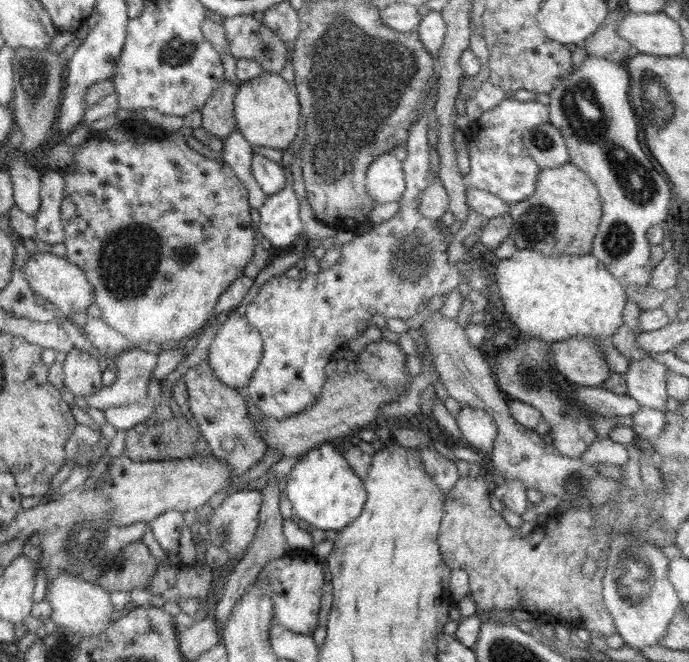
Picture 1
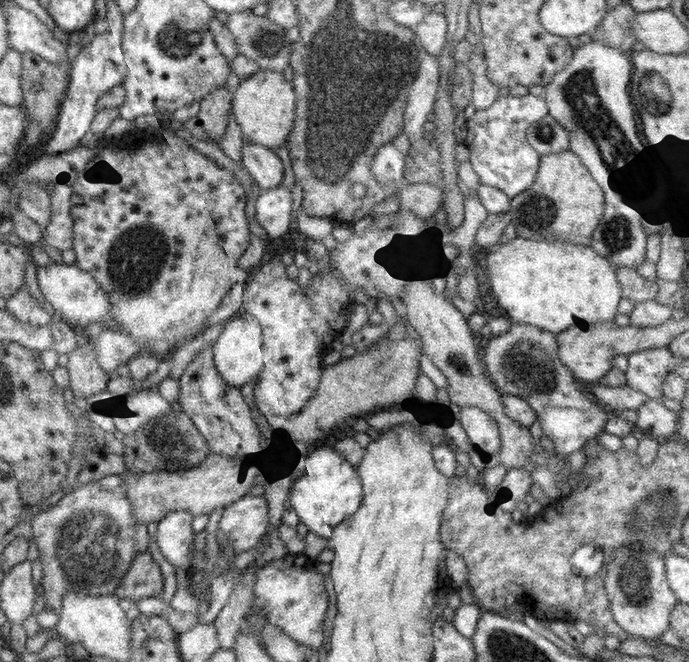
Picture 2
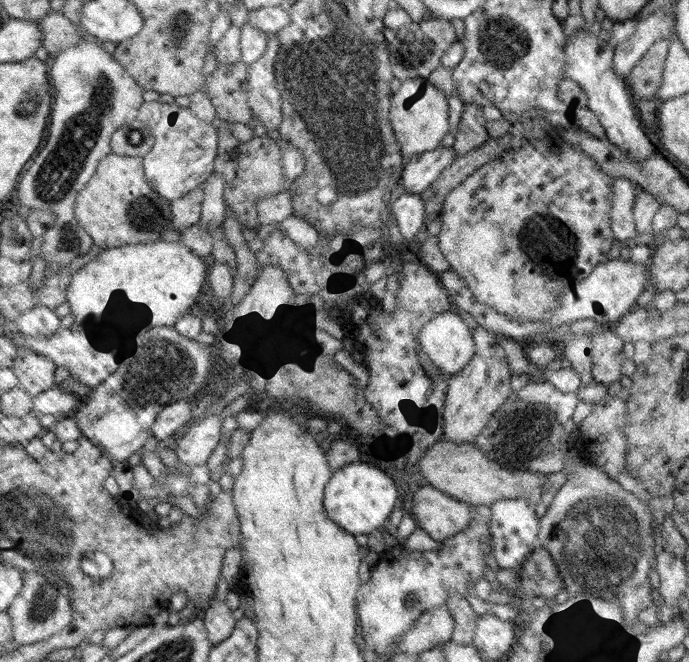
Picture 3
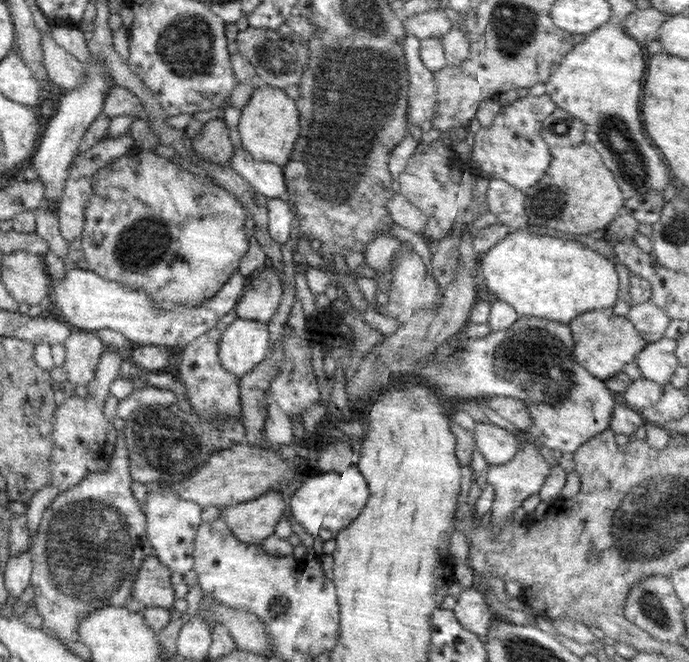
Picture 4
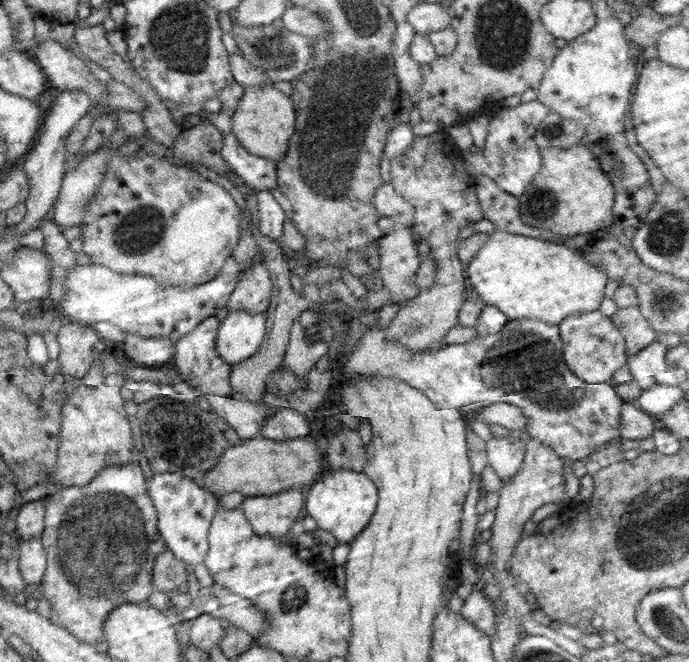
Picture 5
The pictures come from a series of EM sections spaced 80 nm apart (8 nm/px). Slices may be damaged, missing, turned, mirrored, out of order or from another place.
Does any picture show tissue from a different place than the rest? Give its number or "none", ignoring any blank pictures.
none

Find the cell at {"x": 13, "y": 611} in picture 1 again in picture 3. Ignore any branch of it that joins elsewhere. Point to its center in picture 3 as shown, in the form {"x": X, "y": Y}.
{"x": 673, "y": 573}

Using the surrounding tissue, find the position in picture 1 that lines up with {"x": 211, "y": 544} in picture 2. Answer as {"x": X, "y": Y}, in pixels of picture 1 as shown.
{"x": 208, "y": 538}

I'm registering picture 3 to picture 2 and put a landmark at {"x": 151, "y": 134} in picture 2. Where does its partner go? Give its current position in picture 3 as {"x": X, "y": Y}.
{"x": 540, "y": 128}

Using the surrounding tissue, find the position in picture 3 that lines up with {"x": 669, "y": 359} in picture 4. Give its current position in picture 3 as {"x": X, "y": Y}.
{"x": 21, "y": 365}

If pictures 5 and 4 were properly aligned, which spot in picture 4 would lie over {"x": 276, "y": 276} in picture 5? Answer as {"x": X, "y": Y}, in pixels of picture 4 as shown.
{"x": 284, "y": 282}

